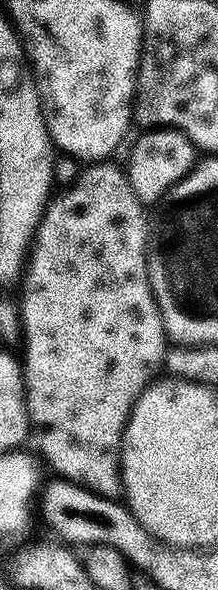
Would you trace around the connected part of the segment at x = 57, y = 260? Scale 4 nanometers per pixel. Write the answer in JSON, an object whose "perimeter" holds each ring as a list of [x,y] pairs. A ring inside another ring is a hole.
{"perimeter":[[[105,160],[88,164],[77,173],[76,179],[60,194],[49,201],[44,210],[42,220],[36,229],[36,238],[32,241],[32,249],[28,251],[26,273],[22,279],[24,295],[19,295],[20,323],[24,326],[22,339],[22,369],[24,372],[24,388],[28,399],[28,417],[33,427],[40,429],[40,450],[46,461],[52,465],[52,474],[65,478],[68,482],[78,484],[87,490],[93,490],[104,498],[119,499],[122,494],[120,485],[120,445],[124,439],[124,429],[132,415],[134,404],[142,396],[142,392],[157,381],[164,370],[164,351],[166,335],[164,321],[156,298],[152,294],[152,285],[148,279],[148,244],[150,241],[150,218],[144,215],[145,203],[134,196],[134,188],[130,188],[130,180],[123,165],[115,166],[115,161]]]}

